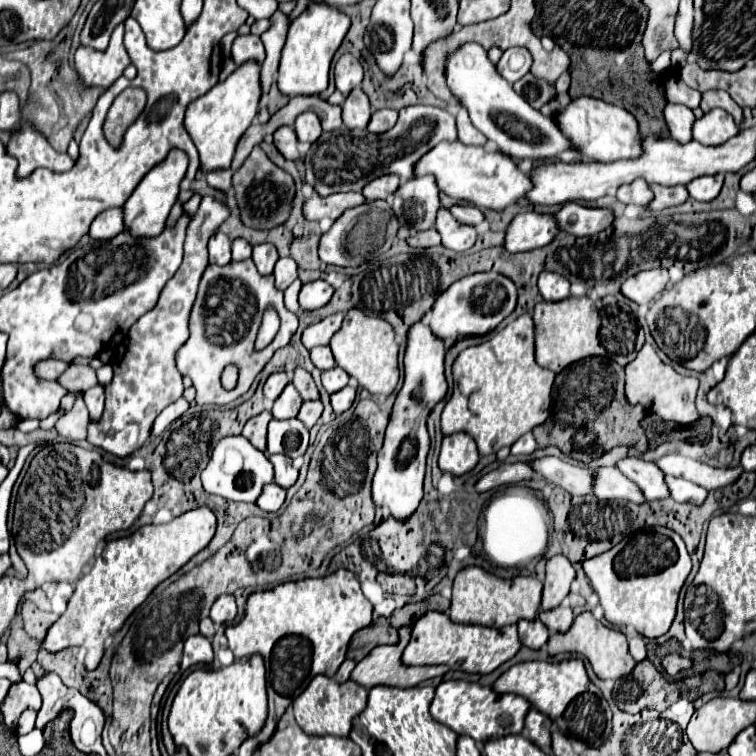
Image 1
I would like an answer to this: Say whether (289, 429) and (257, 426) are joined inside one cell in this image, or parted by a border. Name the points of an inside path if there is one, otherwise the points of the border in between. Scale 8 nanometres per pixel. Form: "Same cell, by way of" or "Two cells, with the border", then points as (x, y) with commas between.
Two cells, with the border (265, 452), (268, 425), (273, 418)

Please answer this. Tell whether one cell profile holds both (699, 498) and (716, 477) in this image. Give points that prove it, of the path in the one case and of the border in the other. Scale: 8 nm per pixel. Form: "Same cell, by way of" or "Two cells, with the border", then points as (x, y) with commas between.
Two cells, with the border (666, 475), (674, 476), (677, 478), (684, 478), (689, 482), (694, 482), (699, 486), (704, 486), (708, 491), (710, 491)

